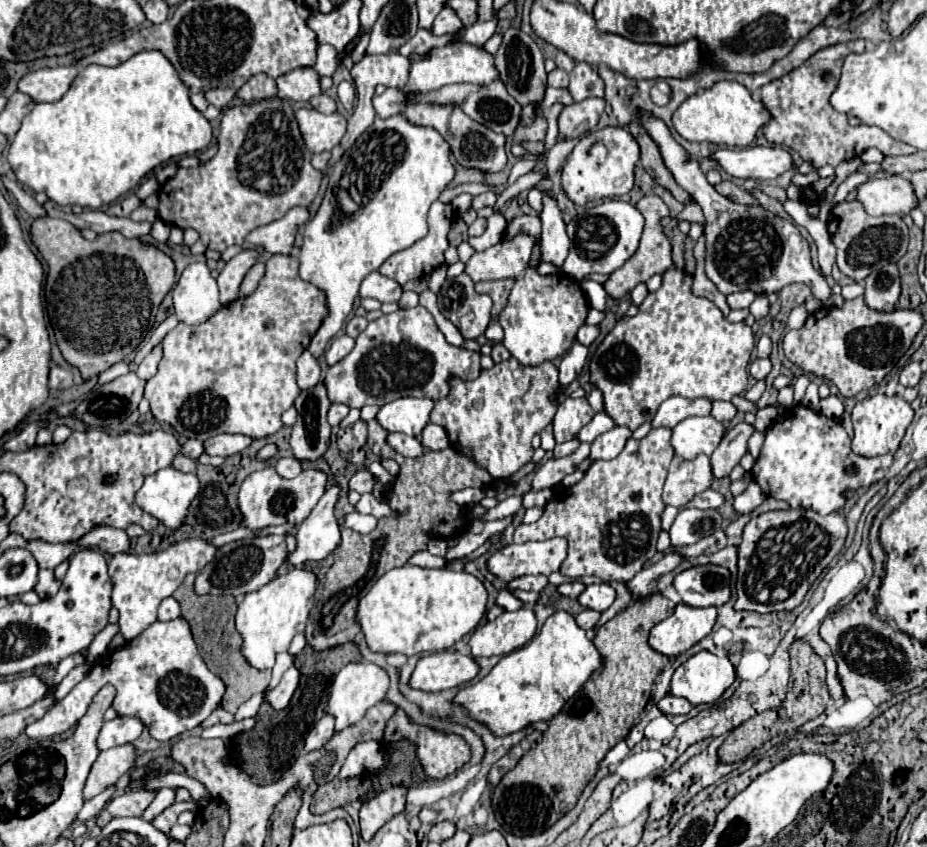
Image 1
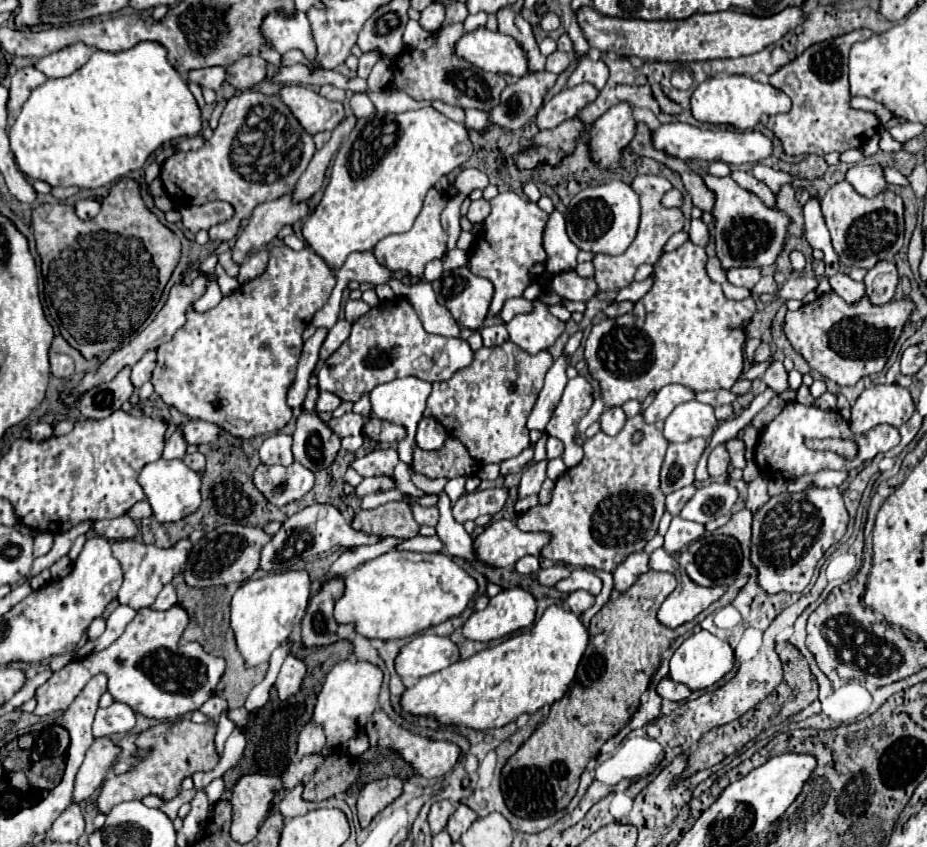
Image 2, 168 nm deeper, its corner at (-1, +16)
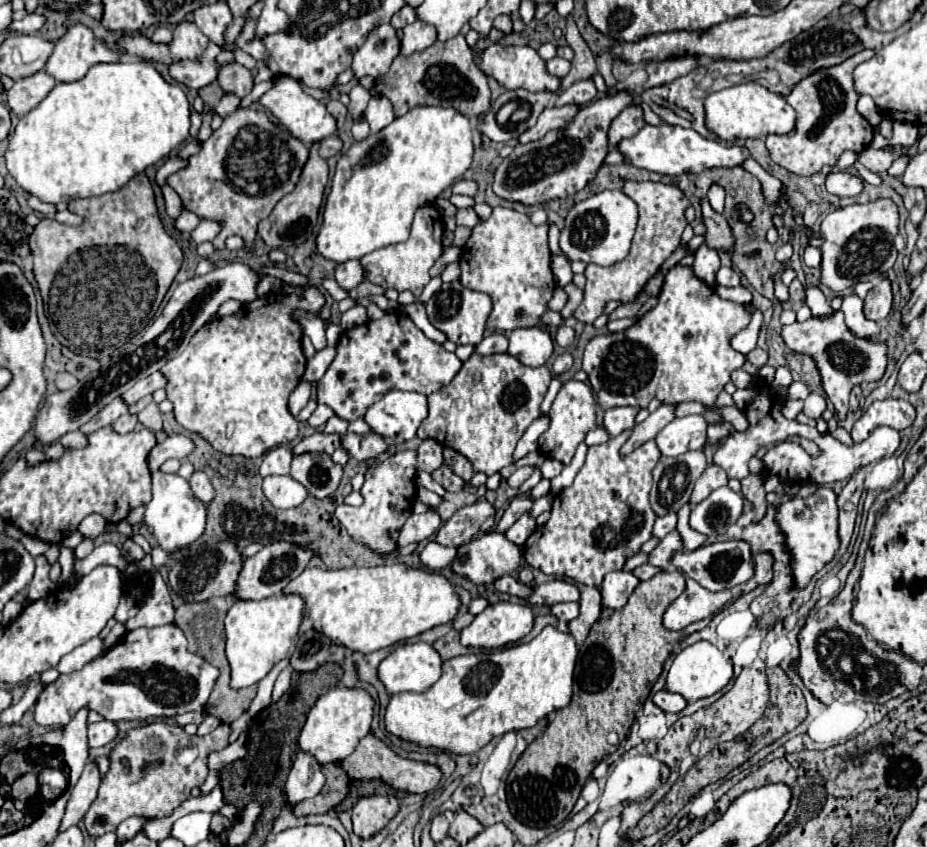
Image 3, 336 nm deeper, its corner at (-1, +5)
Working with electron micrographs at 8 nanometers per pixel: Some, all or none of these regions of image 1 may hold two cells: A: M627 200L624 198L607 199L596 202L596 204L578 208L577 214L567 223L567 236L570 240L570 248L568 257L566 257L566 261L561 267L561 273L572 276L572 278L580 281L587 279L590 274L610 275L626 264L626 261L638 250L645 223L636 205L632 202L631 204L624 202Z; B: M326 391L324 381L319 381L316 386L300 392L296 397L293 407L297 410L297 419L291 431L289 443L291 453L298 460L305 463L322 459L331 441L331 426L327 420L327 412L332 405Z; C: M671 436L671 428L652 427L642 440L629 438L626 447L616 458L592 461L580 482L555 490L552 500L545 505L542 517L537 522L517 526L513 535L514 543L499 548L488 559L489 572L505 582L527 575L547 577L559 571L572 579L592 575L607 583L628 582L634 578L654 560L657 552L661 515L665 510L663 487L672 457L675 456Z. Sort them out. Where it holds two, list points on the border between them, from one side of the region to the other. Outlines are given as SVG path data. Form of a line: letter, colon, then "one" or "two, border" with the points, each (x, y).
A: one
B: one
C: two, border (514, 543), (561, 536), (566, 541), (567, 550), (559, 570)

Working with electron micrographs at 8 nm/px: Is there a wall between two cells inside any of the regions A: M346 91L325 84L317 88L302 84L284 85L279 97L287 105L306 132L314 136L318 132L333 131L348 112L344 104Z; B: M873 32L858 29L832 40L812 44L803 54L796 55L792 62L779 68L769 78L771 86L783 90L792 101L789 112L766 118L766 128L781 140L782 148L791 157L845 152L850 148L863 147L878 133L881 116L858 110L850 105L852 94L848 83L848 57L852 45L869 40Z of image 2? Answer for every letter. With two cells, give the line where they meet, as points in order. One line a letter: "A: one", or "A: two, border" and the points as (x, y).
A: two, border (318, 90), (319, 93), (328, 99), (342, 102)
B: one

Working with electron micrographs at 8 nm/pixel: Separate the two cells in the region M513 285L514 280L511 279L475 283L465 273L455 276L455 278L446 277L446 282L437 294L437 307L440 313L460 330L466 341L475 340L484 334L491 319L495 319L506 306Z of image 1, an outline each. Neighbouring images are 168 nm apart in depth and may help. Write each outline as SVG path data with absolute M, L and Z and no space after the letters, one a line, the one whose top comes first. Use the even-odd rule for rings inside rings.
M465 273L455 276L455 278L446 277L446 282L441 287L439 294L437 294L437 307L440 313L460 330L466 341L475 340L478 336L484 334L491 319L493 319L491 314L492 306L493 302L490 296L476 292L475 282Z
M511 279L475 283L476 292L490 296L493 302L491 309L493 319L495 319L497 314L506 306L513 285L514 280Z

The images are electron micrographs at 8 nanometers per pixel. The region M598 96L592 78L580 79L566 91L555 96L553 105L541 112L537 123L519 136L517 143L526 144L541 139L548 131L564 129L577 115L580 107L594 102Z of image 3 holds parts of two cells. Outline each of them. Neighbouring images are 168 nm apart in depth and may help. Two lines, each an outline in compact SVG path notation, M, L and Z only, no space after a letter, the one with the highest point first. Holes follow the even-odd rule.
M592 78L580 79L573 83L566 91L555 96L553 105L562 107L562 105L576 104L584 107L588 103L594 102L598 96L595 82Z
M568 104L562 107L550 105L541 112L537 123L519 136L517 143L526 144L541 139L548 131L564 129L577 115L580 105Z

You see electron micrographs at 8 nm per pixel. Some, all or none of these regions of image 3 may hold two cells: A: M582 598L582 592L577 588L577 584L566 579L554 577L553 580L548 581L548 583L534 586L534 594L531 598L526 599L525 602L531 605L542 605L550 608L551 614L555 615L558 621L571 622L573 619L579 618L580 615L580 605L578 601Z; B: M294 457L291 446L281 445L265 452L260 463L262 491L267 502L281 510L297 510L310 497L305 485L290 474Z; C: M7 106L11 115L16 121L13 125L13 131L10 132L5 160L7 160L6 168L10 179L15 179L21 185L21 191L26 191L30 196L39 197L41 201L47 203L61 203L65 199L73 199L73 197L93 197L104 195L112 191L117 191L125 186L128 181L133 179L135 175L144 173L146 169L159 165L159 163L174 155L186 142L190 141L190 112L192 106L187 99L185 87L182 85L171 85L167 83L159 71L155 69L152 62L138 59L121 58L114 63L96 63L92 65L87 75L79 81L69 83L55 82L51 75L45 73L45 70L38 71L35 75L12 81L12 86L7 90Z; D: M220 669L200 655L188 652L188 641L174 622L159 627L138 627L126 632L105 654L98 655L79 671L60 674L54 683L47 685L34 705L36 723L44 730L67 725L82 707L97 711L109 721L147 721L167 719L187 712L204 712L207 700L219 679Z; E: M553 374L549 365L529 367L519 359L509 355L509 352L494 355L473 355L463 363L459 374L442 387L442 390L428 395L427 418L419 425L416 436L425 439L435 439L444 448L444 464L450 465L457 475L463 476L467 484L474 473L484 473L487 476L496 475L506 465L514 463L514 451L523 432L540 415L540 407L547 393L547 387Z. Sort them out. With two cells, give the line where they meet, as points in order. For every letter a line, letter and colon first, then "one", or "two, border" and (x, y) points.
A: two, border (577, 602), (558, 602), (549, 607)
B: two, border (289, 474), (273, 474), (262, 478)
C: two, border (56, 82), (33, 108), (16, 119)
D: one
E: two, border (443, 447), (448, 446), (460, 452), (469, 461), (474, 472)

